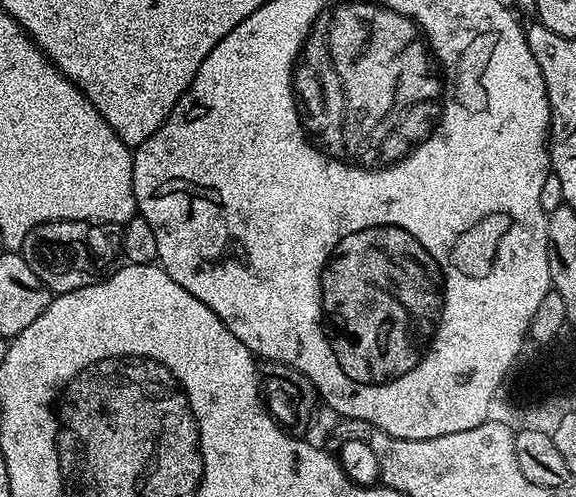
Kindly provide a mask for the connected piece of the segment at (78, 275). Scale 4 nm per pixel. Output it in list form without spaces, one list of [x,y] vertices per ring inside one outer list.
[[[49,221],[28,231],[20,252],[51,294],[57,295],[105,281],[119,268],[122,239],[111,226],[93,221]]]

